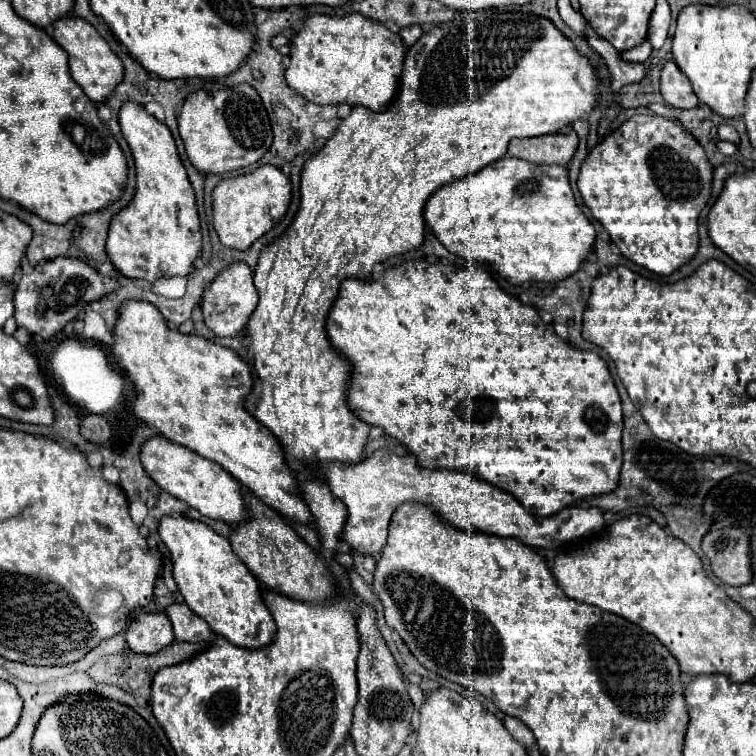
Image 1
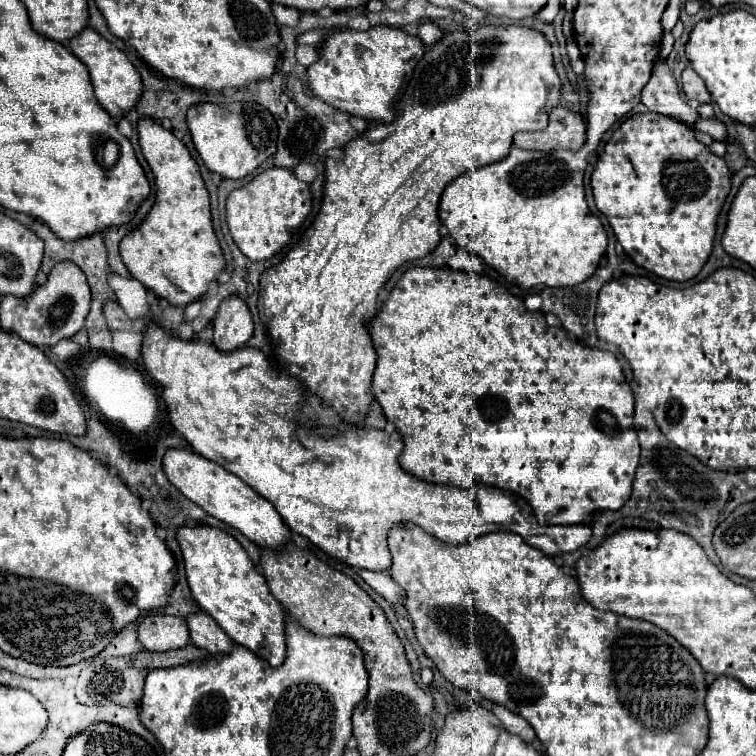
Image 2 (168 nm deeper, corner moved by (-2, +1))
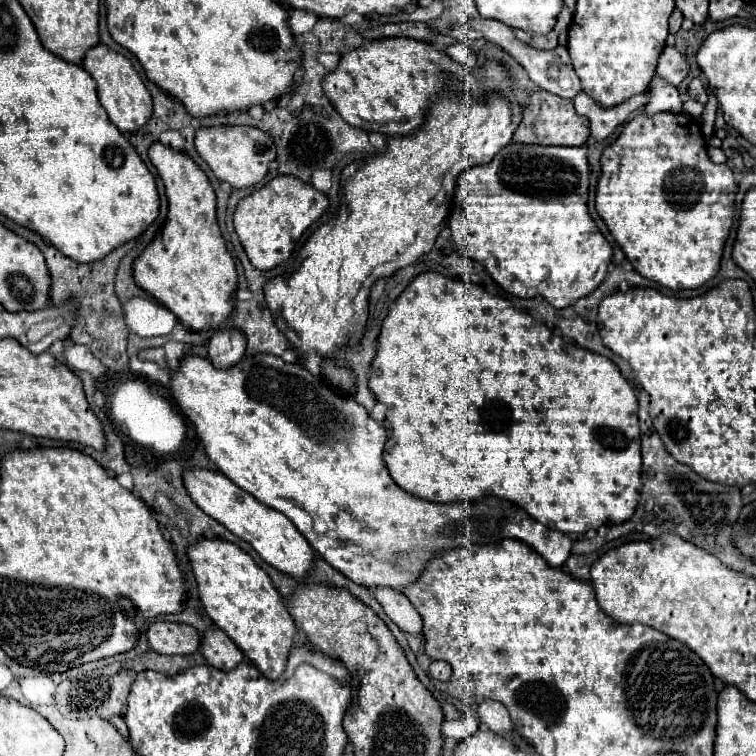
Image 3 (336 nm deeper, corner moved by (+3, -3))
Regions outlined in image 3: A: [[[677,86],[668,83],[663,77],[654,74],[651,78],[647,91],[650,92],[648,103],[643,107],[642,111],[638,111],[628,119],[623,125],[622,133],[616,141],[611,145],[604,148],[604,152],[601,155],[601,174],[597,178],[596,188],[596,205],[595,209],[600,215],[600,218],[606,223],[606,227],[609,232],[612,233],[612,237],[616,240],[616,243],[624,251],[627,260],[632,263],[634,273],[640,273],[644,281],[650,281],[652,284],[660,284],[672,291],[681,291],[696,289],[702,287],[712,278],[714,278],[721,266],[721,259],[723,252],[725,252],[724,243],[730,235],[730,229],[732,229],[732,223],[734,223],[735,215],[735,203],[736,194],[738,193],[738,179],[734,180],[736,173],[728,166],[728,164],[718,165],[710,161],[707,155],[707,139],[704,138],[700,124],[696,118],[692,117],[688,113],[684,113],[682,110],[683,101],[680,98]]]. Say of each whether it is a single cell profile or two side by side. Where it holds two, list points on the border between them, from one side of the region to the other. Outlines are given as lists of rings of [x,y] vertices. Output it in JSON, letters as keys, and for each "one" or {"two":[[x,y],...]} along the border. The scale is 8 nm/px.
{"A":{"two":[[642,111],[646,115],[651,115],[658,111],[683,112]]}}

